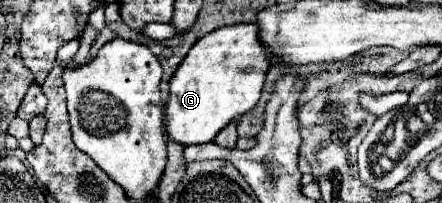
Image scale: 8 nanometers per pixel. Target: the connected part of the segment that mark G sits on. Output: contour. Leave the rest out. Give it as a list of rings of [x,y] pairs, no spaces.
[[[232,24],[202,36],[170,80],[166,132],[180,144],[206,144],[232,120],[252,110],[262,92],[272,52],[258,36],[258,24]]]

